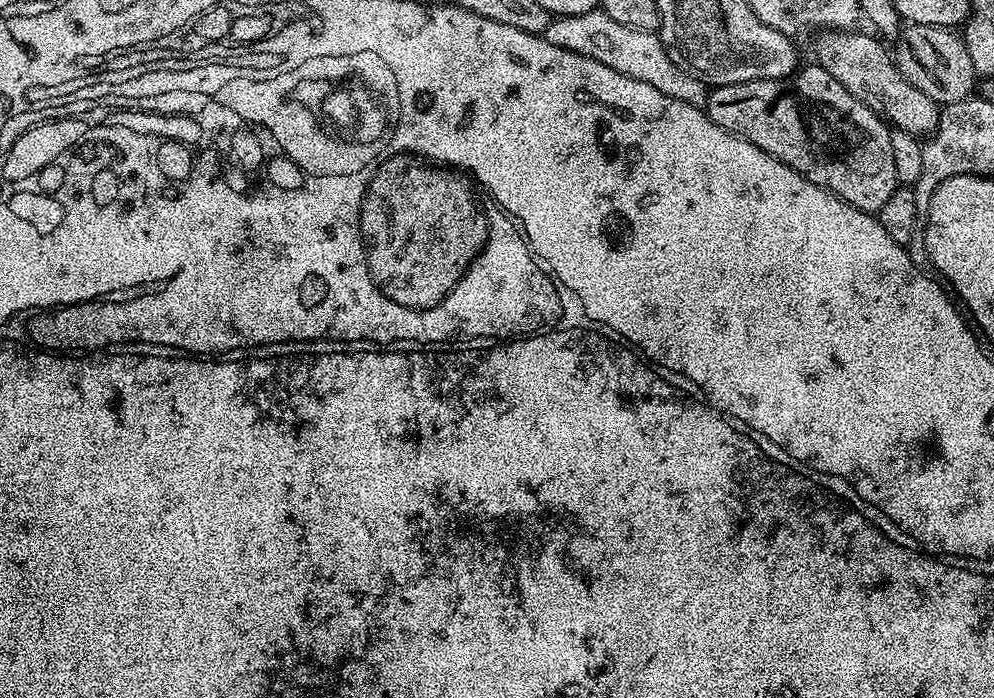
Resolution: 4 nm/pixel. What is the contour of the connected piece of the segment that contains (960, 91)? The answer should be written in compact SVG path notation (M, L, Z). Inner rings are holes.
M917 24L909 25L902 36L894 59L899 71L918 90L922 90L932 101L942 106L967 99L973 93L971 90L977 75L961 35L953 29Z

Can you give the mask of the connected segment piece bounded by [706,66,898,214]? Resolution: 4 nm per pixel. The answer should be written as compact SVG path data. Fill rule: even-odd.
M803 68L787 80L713 87L708 93L707 114L727 132L766 150L819 188L841 196L858 210L879 213L898 187L889 125L824 68Z

